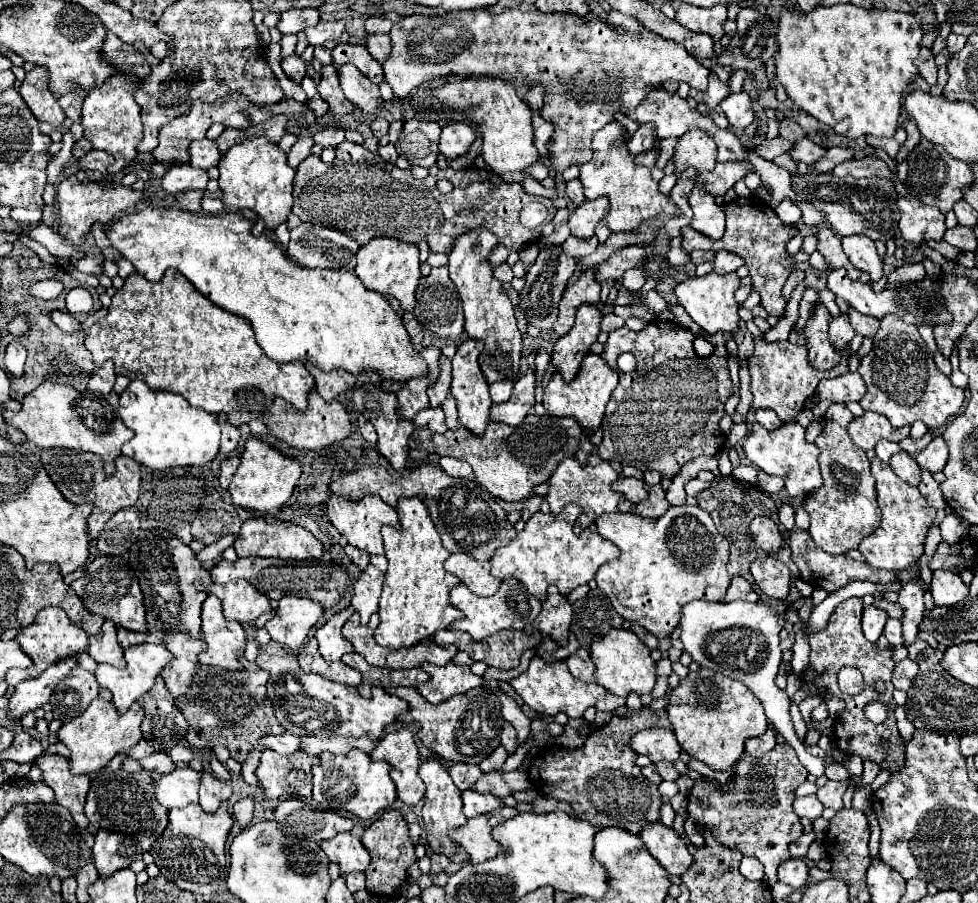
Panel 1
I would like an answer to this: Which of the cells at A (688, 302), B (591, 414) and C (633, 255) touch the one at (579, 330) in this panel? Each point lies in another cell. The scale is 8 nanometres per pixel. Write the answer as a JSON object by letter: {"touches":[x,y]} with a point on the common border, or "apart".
{"A":"apart","B":{"touches":[576,372]},"C":"apart"}

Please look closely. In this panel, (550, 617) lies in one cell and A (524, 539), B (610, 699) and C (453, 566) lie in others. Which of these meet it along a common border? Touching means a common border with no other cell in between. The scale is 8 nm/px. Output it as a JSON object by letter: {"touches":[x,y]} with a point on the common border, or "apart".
{"A":{"touches":[557,590]},"B":"apart","C":"apart"}

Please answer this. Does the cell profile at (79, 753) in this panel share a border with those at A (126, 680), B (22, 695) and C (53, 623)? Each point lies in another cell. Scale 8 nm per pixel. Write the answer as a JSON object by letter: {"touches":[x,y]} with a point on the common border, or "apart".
{"A":{"touches":[123,711]},"B":"apart","C":"apart"}

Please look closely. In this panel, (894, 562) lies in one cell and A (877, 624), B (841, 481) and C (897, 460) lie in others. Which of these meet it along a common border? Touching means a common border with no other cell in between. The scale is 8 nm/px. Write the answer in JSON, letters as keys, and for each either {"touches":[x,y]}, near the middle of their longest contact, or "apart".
{"A":"apart","B":{"touches":[876,503]},"C":{"touches":[900,477]}}

